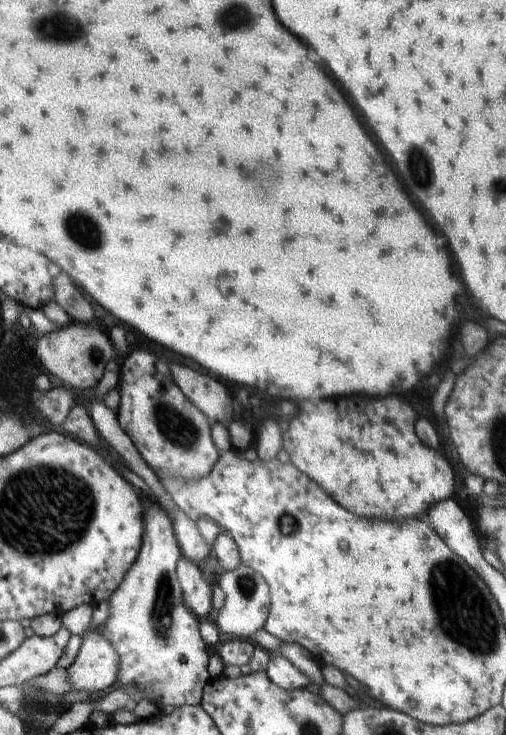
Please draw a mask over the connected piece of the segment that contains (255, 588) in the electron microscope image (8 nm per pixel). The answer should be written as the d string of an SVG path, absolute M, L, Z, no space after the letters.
M242 565L231 571L226 571L218 578L219 586L225 594L224 606L220 612L214 613L213 619L218 628L226 634L232 634L238 639L250 640L250 636L262 630L268 618L271 605L270 588L262 574L254 568Z

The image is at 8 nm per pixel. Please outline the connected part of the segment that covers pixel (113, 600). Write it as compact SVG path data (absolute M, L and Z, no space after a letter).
M157 503L151 508L142 508L142 516L144 516L142 546L132 568L126 572L122 582L109 598L110 617L101 626L102 636L118 652L120 664L116 678L125 688L134 686L148 700L160 698L160 702L164 705L198 706L202 702L202 690L211 679L208 674L210 654L199 629L201 620L190 612L182 598L177 564L183 555L174 536L173 521Z

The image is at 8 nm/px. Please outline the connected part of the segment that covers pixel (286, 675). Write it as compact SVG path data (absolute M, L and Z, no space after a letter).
M278 653L270 654L270 662L265 672L276 686L288 692L306 689L308 684L312 683L306 674L302 674L296 666L292 666L284 656Z

